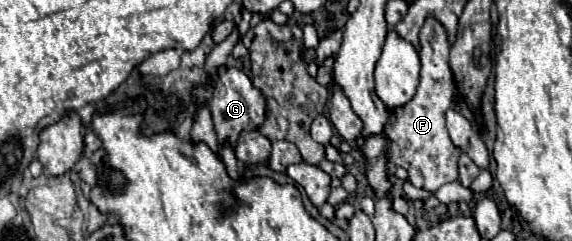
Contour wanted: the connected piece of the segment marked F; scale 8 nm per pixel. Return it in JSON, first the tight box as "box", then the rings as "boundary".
{"box":[385,19,459,191],"boundary":[[[427,19],[419,33],[419,39],[421,39],[419,89],[407,105],[391,111],[391,121],[385,129],[391,141],[389,167],[405,167],[409,173],[409,181],[415,187],[437,191],[441,185],[457,181],[459,149],[451,143],[445,127],[445,111],[451,107],[455,83],[449,67],[449,43],[443,25],[437,19]]]}

